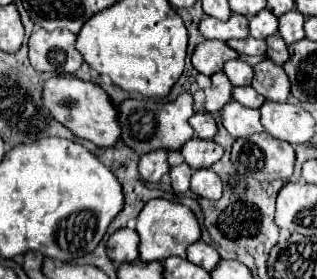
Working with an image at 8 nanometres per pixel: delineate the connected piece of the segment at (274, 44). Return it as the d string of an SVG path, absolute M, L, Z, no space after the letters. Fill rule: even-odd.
M274 34L274 36L266 38L266 44L268 44L266 56L268 56L270 60L274 60L278 66L282 66L282 64L288 60L288 48L286 48L282 36L280 36L280 34Z

